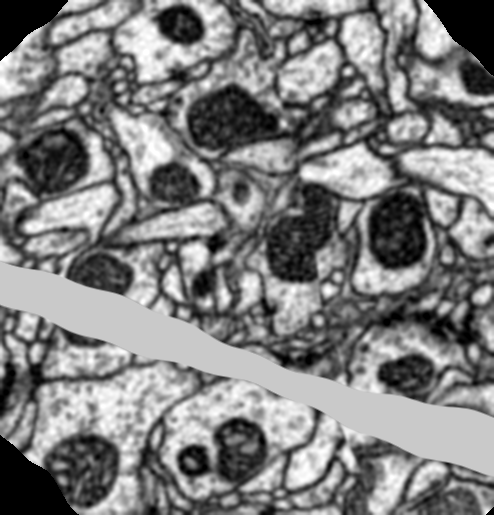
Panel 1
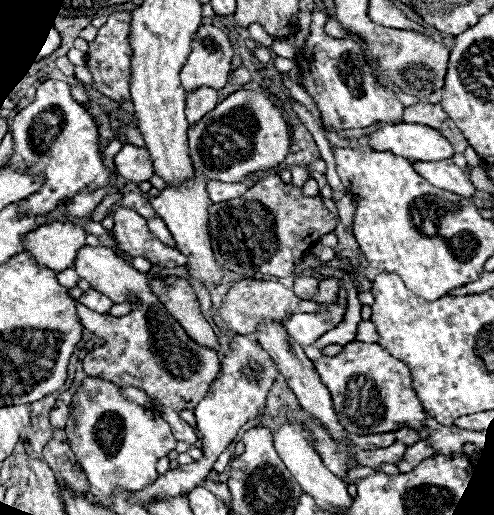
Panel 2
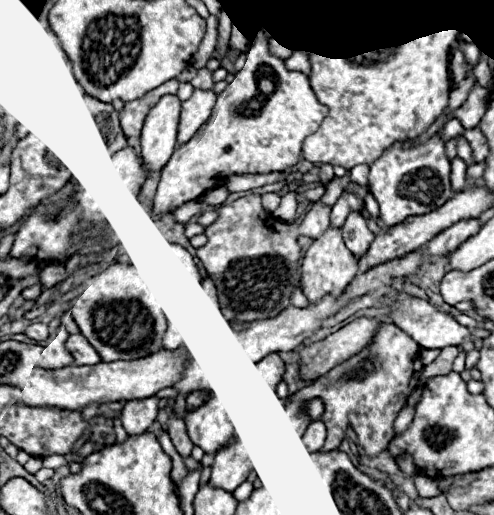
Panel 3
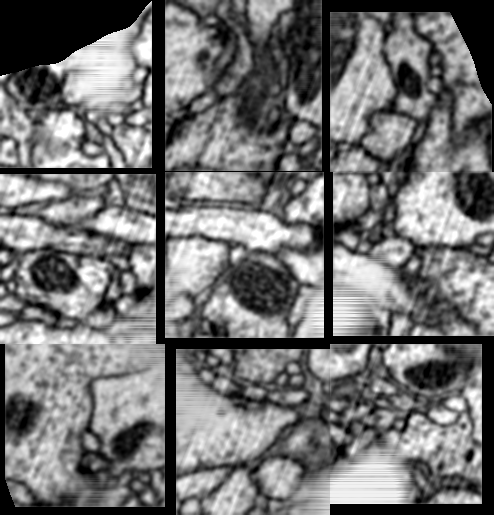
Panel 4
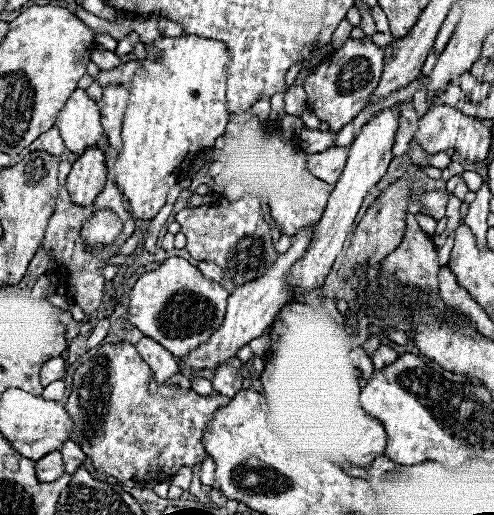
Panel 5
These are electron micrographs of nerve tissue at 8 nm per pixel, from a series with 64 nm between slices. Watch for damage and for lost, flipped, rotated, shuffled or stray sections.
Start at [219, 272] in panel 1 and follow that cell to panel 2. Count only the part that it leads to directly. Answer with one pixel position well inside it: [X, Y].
[329, 289]

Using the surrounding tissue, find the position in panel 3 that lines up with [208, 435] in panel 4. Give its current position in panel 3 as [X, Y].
[227, 136]

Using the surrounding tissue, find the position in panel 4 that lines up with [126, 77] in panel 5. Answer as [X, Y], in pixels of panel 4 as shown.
[158, 469]

